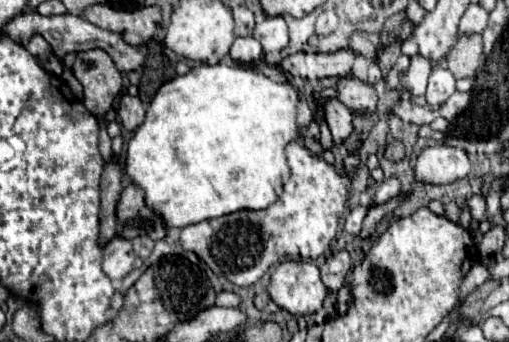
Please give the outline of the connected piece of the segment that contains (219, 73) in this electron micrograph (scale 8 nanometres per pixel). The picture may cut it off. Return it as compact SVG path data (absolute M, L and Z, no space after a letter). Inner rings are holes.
M225 63L199 65L187 75L179 75L157 91L145 123L129 141L125 169L127 175L145 191L147 205L163 215L167 227L187 227L205 219L223 217L241 209L267 209L289 179L285 147L301 139L297 123L297 103L301 89L289 79L277 83L263 73Z

